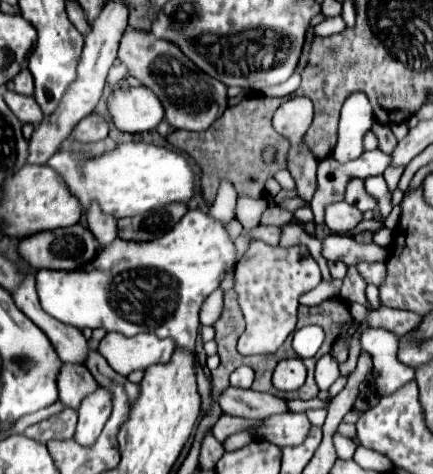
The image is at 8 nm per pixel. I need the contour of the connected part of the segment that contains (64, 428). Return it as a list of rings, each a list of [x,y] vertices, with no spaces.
[[[65,407],[61,413],[27,427],[25,435],[41,443],[47,443],[51,439],[71,439],[75,433],[75,425],[77,425],[77,413]]]

